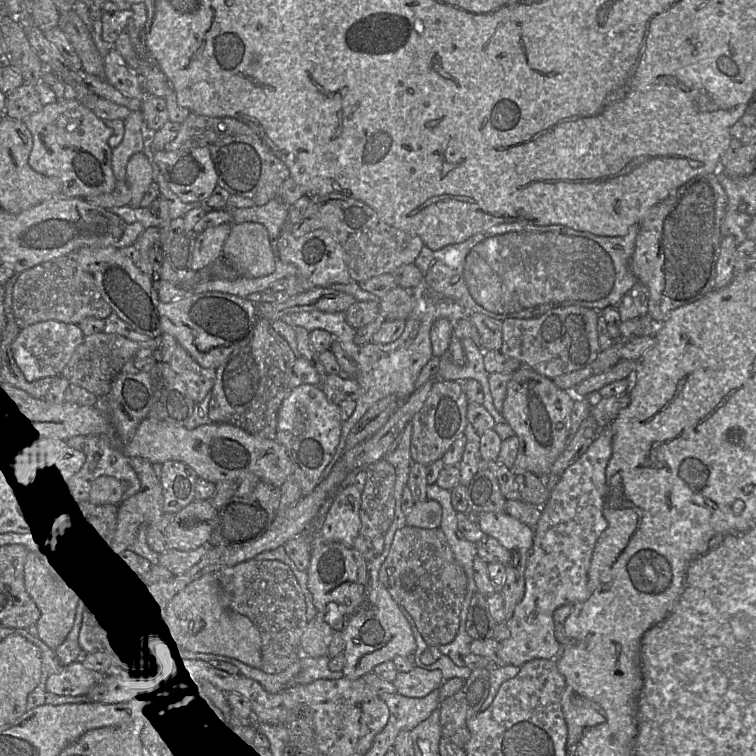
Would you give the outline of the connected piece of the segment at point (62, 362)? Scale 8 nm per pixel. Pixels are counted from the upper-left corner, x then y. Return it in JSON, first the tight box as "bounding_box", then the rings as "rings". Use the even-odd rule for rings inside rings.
{"bounding_box":[8,320,79,383],"rings":[[[48,320],[37,322],[21,329],[8,349],[12,375],[32,383],[46,377],[59,376],[70,360],[79,339],[73,337],[70,325]]]}

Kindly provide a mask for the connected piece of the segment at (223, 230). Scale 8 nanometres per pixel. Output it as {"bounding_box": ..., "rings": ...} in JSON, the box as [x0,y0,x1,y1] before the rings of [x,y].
{"bounding_box":[191,223,233,271],"rings":[[[224,223],[206,228],[195,238],[191,269],[204,271],[215,260],[222,257],[222,248],[233,223]]]}

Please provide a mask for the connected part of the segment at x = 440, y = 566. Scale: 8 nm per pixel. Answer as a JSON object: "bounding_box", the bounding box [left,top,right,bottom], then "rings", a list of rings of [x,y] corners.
{"bounding_box":[378,526,468,646],"rings":[[[406,526],[398,531],[380,568],[378,580],[394,601],[413,618],[414,625],[425,643],[429,646],[440,646],[454,640],[459,629],[468,580],[441,529]]]}

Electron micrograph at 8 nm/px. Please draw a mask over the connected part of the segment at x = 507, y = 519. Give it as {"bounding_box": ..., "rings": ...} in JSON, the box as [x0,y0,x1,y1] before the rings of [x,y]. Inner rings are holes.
{"bounding_box":[476,512,534,552],"rings":[[[505,512],[478,514],[476,524],[489,537],[495,538],[510,552],[531,551],[534,542],[534,528],[531,528]]]}

